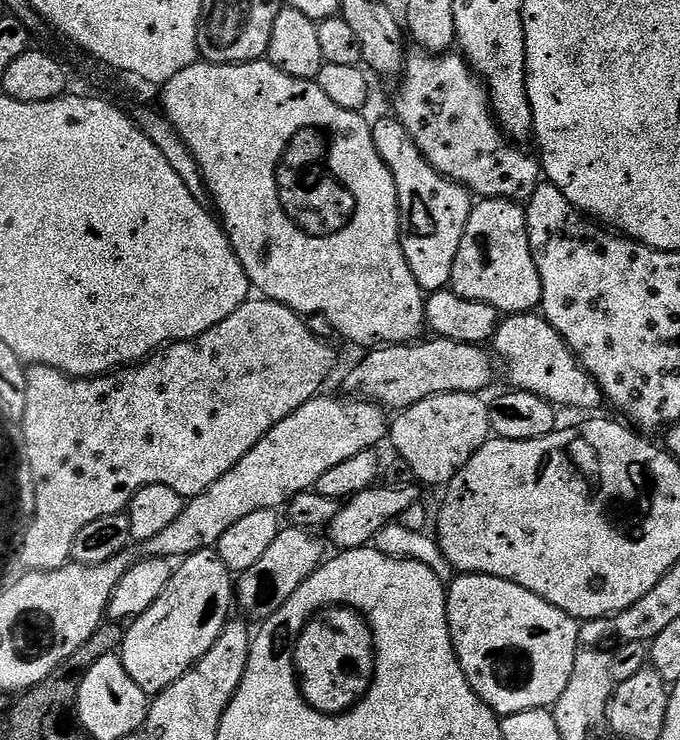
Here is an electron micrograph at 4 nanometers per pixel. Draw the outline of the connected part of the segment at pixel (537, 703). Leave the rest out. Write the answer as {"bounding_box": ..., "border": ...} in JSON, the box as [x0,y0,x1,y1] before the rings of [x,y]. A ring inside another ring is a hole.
{"bounding_box":[446,574,582,718],"border":[[[460,574],[447,585],[446,591],[452,645],[462,666],[462,674],[466,674],[478,698],[482,698],[482,702],[486,702],[486,706],[490,706],[501,718],[555,706],[558,698],[562,698],[562,690],[566,690],[566,685],[570,683],[576,656],[582,650],[581,621],[558,610],[558,606],[546,602],[538,594],[497,576]]]}

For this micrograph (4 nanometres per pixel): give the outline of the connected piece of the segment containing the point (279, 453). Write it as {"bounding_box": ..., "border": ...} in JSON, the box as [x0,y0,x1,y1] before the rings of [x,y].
{"bounding_box":[142,394,390,558],"border":[[[318,394],[310,402],[298,406],[294,414],[282,418],[278,426],[274,426],[261,438],[258,446],[234,466],[234,470],[226,470],[210,490],[202,490],[202,494],[191,497],[185,503],[182,514],[158,534],[158,538],[150,538],[142,545],[144,556],[163,556],[165,558],[183,558],[201,552],[207,548],[215,549],[216,543],[234,526],[234,522],[239,522],[241,518],[246,518],[246,514],[254,514],[258,510],[280,510],[283,509],[294,497],[303,492],[315,489],[316,483],[322,474],[328,470],[333,470],[334,466],[346,462],[347,459],[363,451],[373,451],[375,444],[385,443],[390,432],[390,420],[385,409],[379,404],[372,403],[371,400],[363,398],[348,398],[352,400],[339,400],[336,396],[324,396]]]}

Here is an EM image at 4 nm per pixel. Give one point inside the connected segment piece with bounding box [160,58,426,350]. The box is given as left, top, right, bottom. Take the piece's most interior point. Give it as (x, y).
(311, 211)

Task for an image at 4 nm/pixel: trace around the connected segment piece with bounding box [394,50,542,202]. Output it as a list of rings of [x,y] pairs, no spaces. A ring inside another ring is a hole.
[[[423,50],[414,52],[404,62],[404,81],[401,82],[400,93],[396,96],[394,116],[410,134],[414,146],[418,146],[426,162],[430,162],[430,166],[434,166],[434,170],[442,173],[447,180],[467,188],[473,197],[528,201],[534,194],[536,185],[542,180],[540,161],[535,155],[527,156],[520,149],[523,147],[508,148],[509,141],[496,123],[496,117],[492,115],[487,91],[468,61],[460,54],[444,54],[433,58]]]

